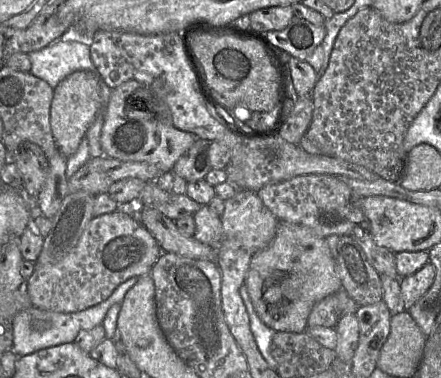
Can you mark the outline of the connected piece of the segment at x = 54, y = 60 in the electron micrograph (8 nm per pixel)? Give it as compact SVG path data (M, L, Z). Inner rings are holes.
M58 40L29 53L30 72L53 89L75 71L97 72L91 60L90 45L73 40Z

